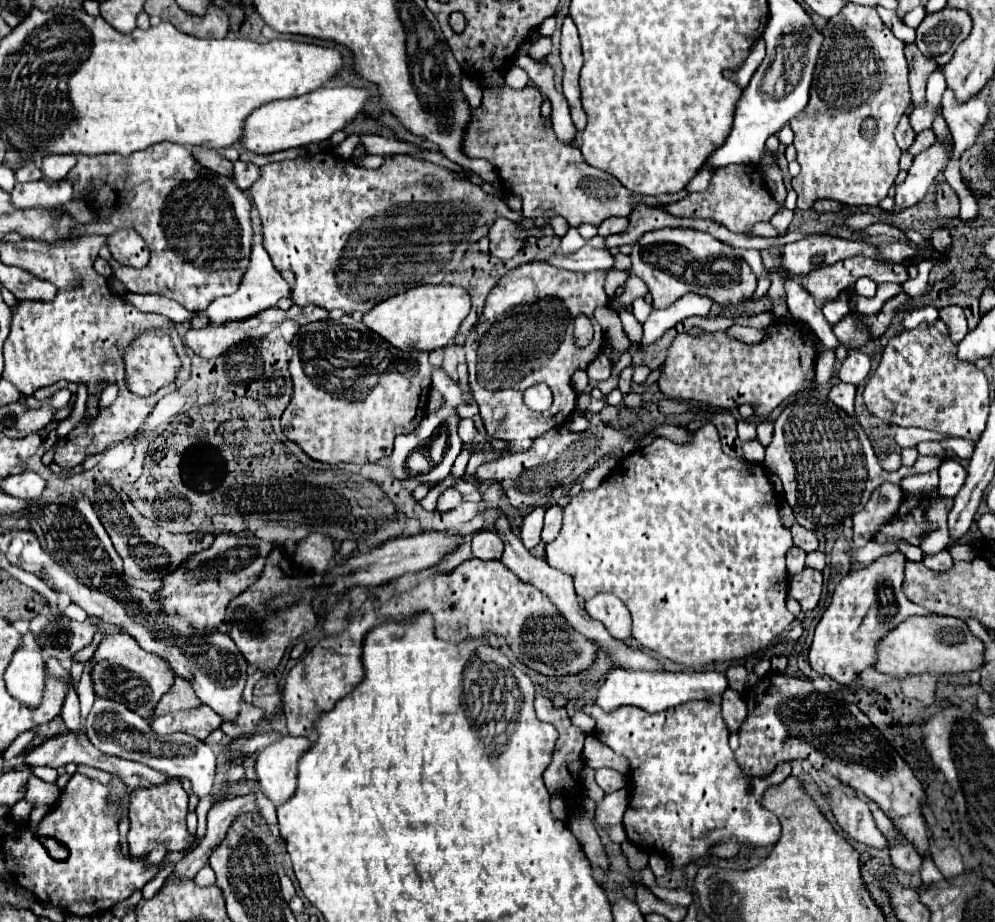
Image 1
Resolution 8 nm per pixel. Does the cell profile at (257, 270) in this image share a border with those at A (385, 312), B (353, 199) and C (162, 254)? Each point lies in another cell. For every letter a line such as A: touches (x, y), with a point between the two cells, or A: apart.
A: apart
B: touches (268, 253)
C: touches (243, 272)

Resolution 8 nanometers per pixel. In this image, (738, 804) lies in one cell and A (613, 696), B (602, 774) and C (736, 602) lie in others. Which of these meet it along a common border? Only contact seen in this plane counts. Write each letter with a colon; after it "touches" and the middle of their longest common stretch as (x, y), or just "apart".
A: touches (645, 709)
B: touches (626, 780)
C: apart

